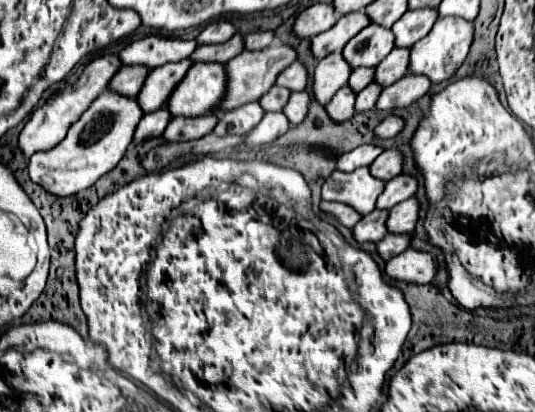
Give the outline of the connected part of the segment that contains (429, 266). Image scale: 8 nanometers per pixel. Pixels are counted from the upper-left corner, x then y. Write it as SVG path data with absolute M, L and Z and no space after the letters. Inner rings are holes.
M407 249L401 255L387 261L385 275L395 281L425 285L433 281L435 269L437 269L437 259L431 253Z

